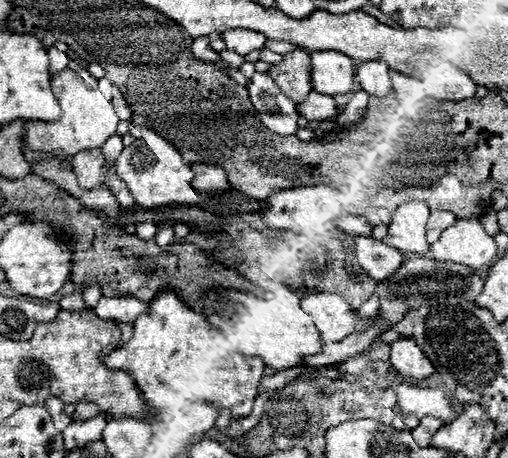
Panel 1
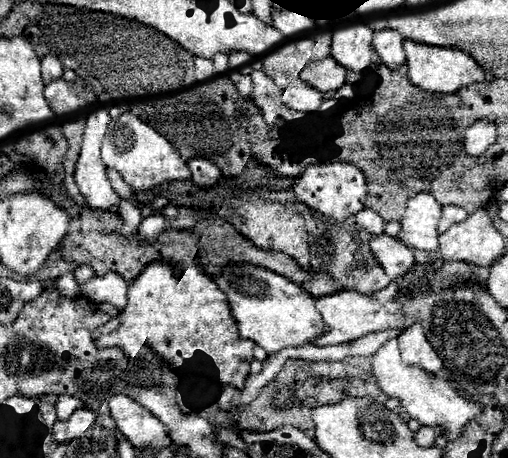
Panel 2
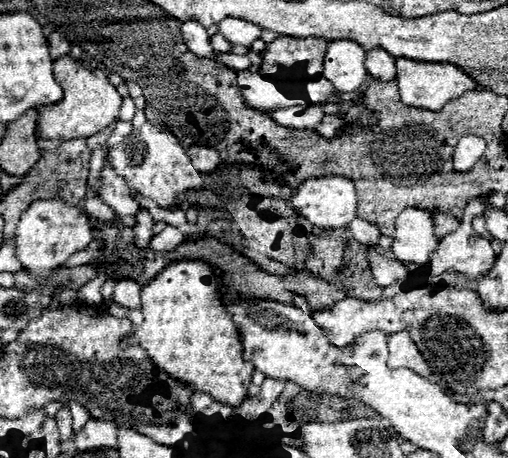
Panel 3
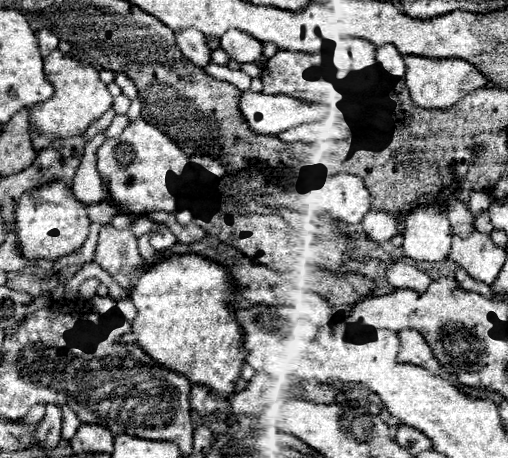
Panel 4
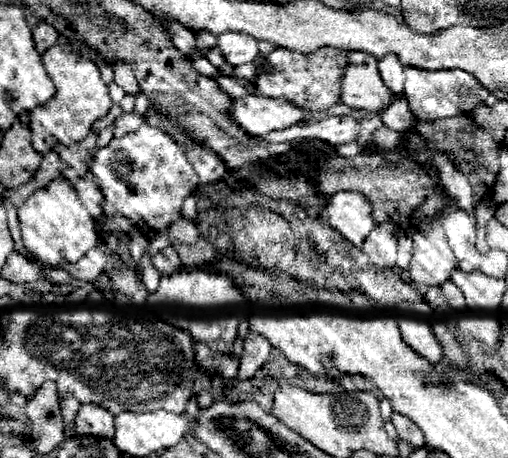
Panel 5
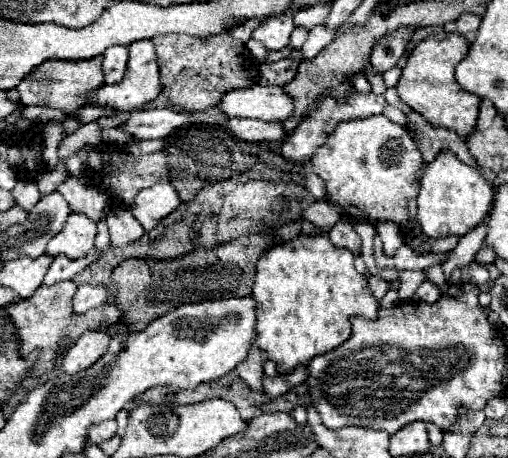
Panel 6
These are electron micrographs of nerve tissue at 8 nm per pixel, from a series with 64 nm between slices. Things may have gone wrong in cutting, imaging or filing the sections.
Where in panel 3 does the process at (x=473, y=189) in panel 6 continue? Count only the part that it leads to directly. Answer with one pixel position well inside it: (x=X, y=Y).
(x=49, y=233)

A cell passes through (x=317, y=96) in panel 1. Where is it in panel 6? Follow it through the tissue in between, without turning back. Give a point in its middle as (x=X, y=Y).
(x=268, y=103)

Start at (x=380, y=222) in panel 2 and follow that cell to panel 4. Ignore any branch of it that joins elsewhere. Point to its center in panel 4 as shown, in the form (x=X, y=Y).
(x=380, y=226)

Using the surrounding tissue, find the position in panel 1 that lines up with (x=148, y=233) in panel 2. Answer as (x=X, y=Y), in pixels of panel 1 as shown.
(x=161, y=248)

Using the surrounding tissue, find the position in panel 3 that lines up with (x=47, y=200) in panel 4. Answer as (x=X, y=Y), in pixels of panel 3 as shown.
(x=55, y=201)

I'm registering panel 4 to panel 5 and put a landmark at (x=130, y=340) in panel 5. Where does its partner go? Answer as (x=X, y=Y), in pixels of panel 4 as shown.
(x=130, y=372)

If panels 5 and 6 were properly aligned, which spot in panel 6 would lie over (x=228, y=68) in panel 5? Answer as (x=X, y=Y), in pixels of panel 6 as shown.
(x=280, y=55)

